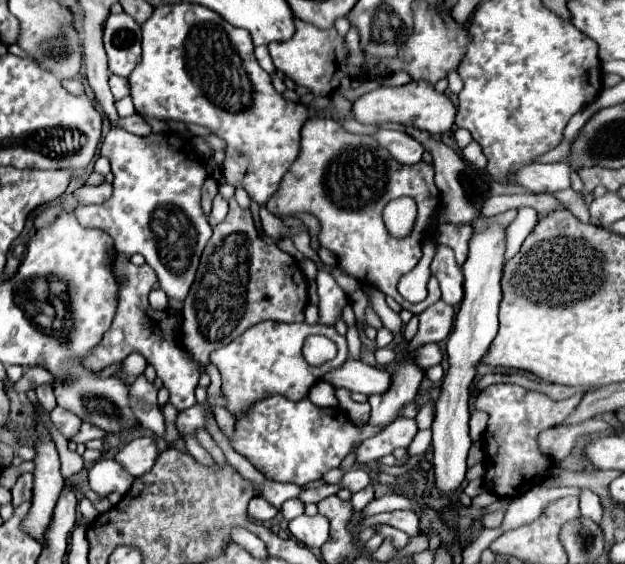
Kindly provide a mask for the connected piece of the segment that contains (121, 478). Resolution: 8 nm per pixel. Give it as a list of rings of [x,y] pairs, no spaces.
[[[100,459],[90,471],[88,471],[90,489],[100,497],[100,501],[94,503],[98,513],[106,513],[112,503],[108,501],[108,495],[112,491],[126,493],[132,485],[132,477],[114,461],[114,459]]]

